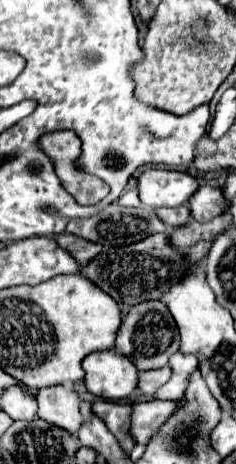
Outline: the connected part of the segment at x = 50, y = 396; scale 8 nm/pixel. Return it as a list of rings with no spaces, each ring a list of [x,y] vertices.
[[[49,386],[37,390],[35,398],[39,404],[37,414],[43,420],[65,428],[71,434],[77,434],[83,420],[79,412],[79,396],[75,390],[67,386]]]

